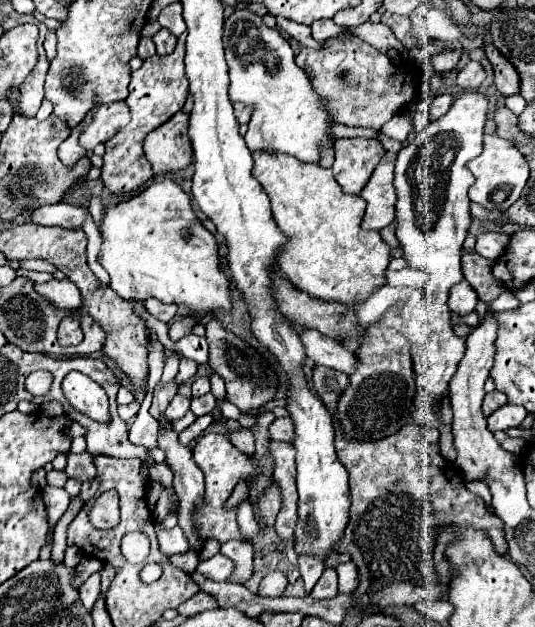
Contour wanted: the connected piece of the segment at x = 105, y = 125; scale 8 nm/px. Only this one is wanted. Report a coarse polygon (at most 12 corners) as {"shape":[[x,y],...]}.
{"shape":[[124,102],[102,104],[80,134],[86,150],[110,140],[128,122]]}

